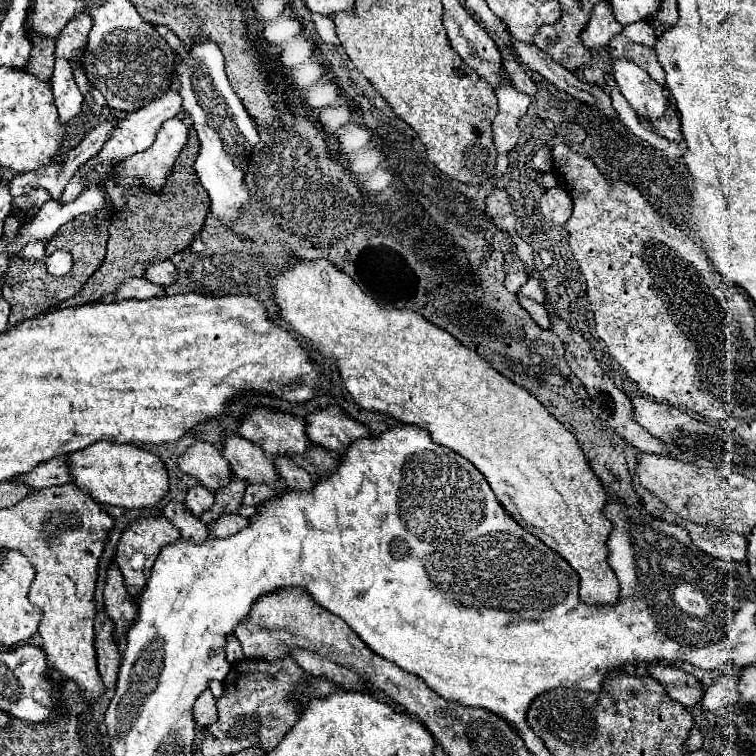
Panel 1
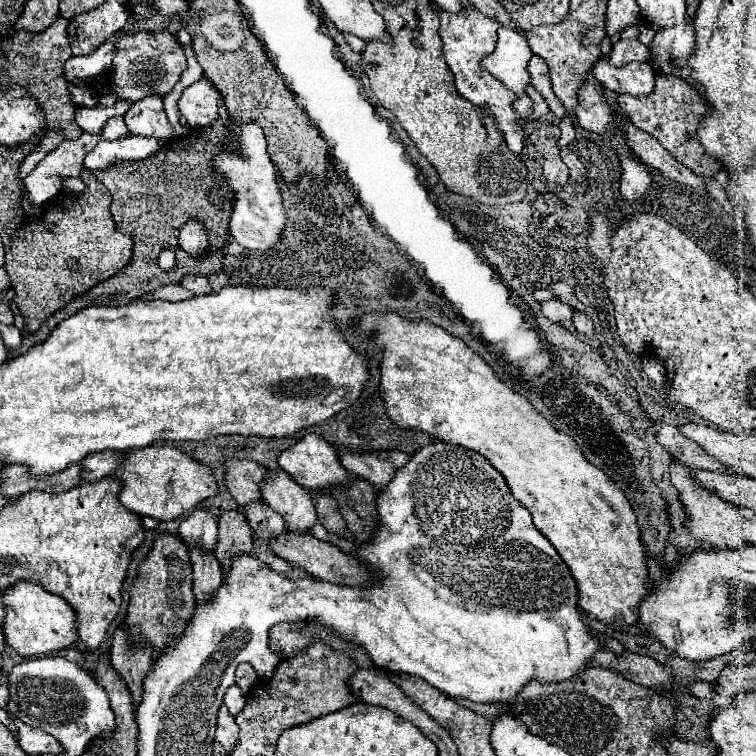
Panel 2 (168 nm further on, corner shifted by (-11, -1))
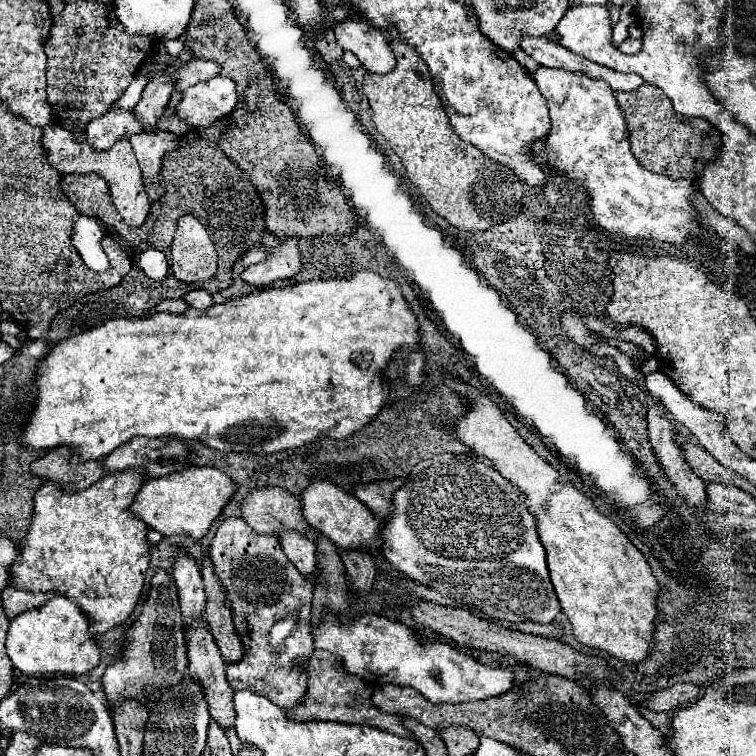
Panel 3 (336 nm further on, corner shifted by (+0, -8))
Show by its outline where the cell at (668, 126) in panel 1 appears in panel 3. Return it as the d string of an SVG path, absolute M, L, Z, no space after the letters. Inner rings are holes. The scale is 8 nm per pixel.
M643 83L631 93L617 91L615 99L625 113L631 151L645 169L673 179L699 181L705 165L717 161L717 157L721 155L721 131L707 119L695 119L677 113L671 101L655 85Z

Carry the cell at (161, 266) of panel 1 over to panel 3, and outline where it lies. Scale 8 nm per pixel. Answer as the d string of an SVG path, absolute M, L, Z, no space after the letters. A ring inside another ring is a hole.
M193 289L183 299L187 301L189 307L195 307L195 309L209 309L211 303L213 303L211 295L205 289Z

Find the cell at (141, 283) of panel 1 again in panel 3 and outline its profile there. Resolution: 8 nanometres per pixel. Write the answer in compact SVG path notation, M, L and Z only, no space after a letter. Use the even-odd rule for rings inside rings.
M165 299L157 305L157 311L171 311L171 313L183 313L187 309L183 299Z

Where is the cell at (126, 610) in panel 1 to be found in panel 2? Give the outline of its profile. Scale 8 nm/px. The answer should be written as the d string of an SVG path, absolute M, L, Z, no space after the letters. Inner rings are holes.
M120 626L112 640L110 660L112 660L112 666L118 672L120 680L126 682L132 702L140 704L142 694L144 694L142 682L152 668L152 652L146 646L142 646L140 650L128 648L128 632L124 626Z

